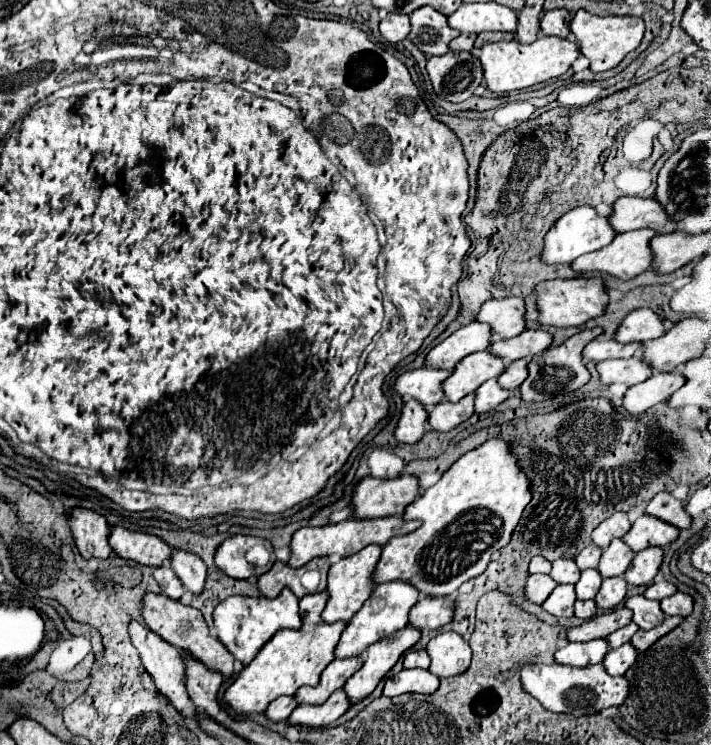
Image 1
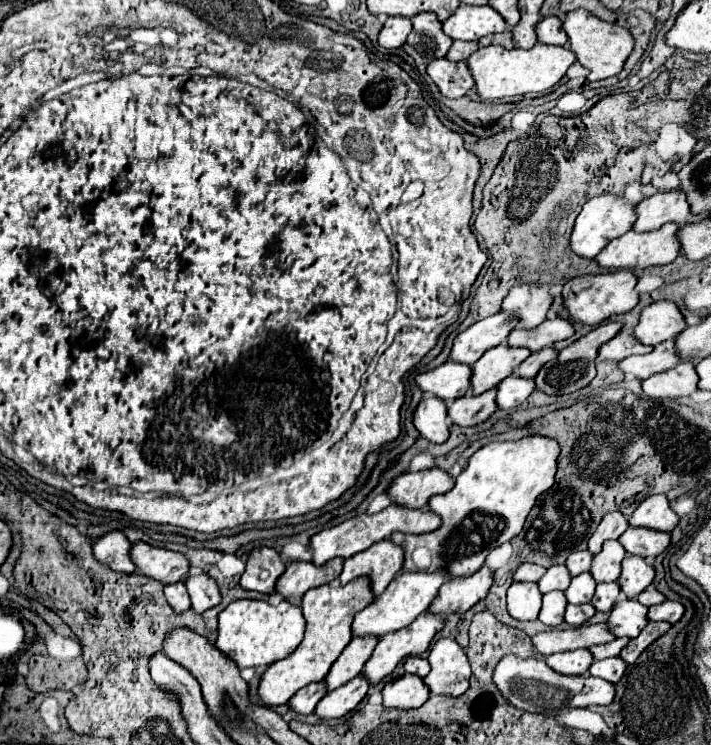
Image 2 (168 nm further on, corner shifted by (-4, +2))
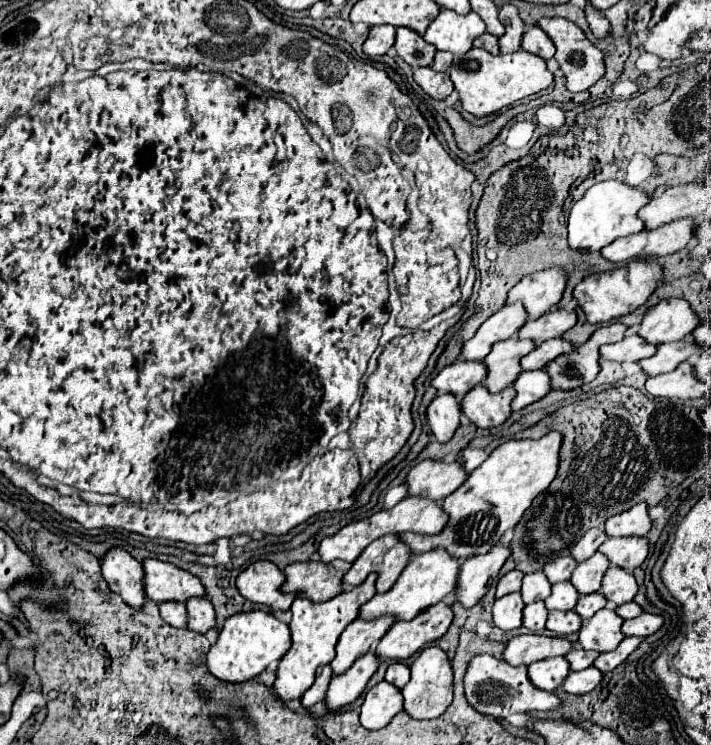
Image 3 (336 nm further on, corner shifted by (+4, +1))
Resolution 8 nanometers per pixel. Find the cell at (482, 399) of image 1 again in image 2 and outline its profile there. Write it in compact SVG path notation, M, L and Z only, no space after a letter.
M510 376L496 386L496 404L498 408L516 408L530 396L534 388L536 388L534 382L526 378Z

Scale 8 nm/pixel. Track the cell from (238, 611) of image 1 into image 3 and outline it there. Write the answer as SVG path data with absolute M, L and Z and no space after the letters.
M250 611L234 615L224 623L218 641L210 647L208 669L210 673L226 683L244 683L260 675L272 661L280 661L290 649L290 629L284 621L276 619L266 611Z

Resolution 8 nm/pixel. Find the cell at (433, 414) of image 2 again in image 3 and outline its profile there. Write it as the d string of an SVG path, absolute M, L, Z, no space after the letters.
M450 393L438 395L428 407L428 425L440 443L452 439L460 425L460 417L462 417L460 399Z

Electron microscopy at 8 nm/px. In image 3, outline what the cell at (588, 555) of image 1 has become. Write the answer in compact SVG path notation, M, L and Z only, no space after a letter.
M562 555L562 557L556 557L556 559L548 561L542 571L544 571L544 575L546 575L546 579L550 583L560 583L560 581L568 581L570 579L570 575L572 575L576 565L578 563L570 555Z

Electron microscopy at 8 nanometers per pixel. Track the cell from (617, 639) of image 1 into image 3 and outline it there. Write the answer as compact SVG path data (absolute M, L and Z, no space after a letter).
M574 649L568 655L564 655L564 659L570 665L570 671L582 671L582 669L590 667L596 657L598 657L596 651L584 651L584 649Z

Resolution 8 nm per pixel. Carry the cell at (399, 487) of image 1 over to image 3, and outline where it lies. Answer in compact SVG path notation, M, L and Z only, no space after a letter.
M426 459L410 469L406 477L406 485L410 495L422 495L434 501L442 501L450 493L454 493L464 481L468 473L462 463L446 463L442 459Z

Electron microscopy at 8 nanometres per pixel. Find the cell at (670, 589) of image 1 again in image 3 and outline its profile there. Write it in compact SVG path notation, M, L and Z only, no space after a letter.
M630 601L630 603L626 603L626 605L620 605L620 607L616 607L614 611L616 611L622 619L632 619L632 617L638 617L638 615L642 613L640 605L636 605L634 601Z

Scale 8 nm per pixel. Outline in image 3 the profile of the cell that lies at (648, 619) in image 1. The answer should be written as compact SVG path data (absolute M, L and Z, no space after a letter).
M600 609L592 619L582 621L578 633L578 645L582 649L592 649L598 653L614 651L624 637L622 631L622 617L614 613L614 609Z

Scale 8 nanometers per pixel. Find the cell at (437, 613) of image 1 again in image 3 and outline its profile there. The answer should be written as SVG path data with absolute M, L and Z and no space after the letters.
M496 545L486 555L476 555L460 565L460 579L456 587L456 597L464 607L476 605L488 591L490 581L498 575L500 567L510 557L508 545Z

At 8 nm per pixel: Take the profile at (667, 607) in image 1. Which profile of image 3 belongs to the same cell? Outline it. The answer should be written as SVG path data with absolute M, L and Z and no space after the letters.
M642 613L636 619L628 619L622 623L622 633L626 637L638 635L638 637L648 637L652 633L656 633L662 627L664 619L660 615L652 615L652 613Z

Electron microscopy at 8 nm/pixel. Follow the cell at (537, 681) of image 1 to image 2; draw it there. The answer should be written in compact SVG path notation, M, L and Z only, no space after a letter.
M518 656L502 658L494 670L494 682L496 682L498 690L502 690L502 694L508 698L508 702L514 704L516 708L546 714L546 716L554 716L566 708L612 704L614 696L616 696L616 688L612 682L594 678L590 674L588 676L586 674L580 674L580 676L558 674L544 660L538 660L538 658L526 658L526 660L518 658Z

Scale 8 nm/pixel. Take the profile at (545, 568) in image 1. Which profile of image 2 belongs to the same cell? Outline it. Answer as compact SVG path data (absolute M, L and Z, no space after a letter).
M522 564L522 566L516 570L514 580L516 580L516 582L538 582L544 572L546 572L544 566L538 566L538 564Z

